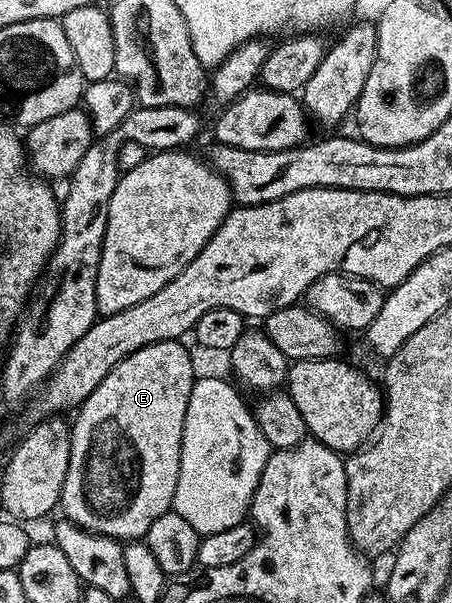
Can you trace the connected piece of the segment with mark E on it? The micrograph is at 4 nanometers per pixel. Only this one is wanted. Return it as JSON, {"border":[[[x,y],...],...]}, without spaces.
{"border":[[[166,340],[129,354],[129,358],[117,362],[105,374],[97,390],[79,405],[71,424],[69,470],[65,470],[61,501],[61,512],[66,519],[120,542],[139,542],[161,514],[172,511],[183,449],[185,410],[197,379],[191,352],[185,345],[178,340]]]}

